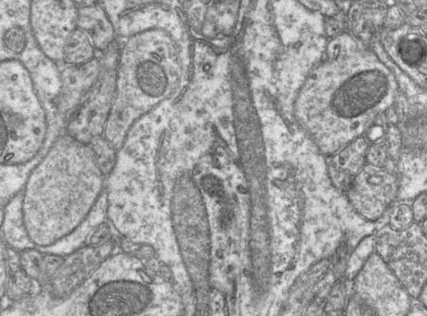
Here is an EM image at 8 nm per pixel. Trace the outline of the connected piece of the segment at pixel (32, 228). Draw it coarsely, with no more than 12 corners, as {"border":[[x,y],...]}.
{"border":[[63,133],[23,191],[29,238],[49,246],[92,209],[93,149]]}

